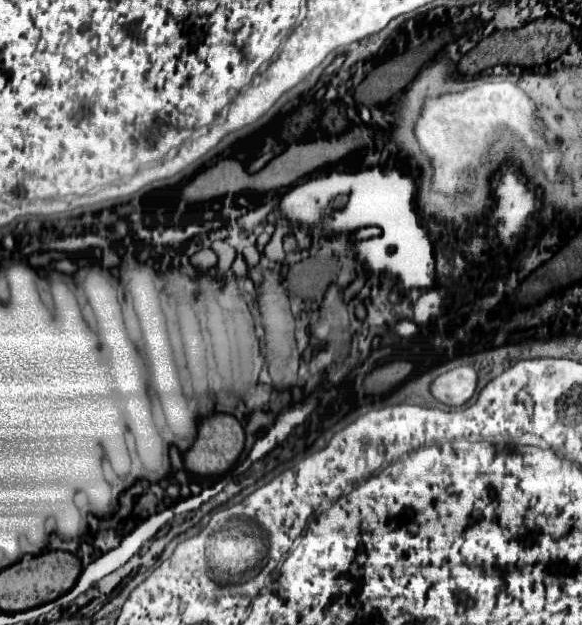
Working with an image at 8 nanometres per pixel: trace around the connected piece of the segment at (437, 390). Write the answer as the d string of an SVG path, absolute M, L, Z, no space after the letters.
M457 366L431 382L431 394L449 406L461 406L477 388L477 372L471 366Z

